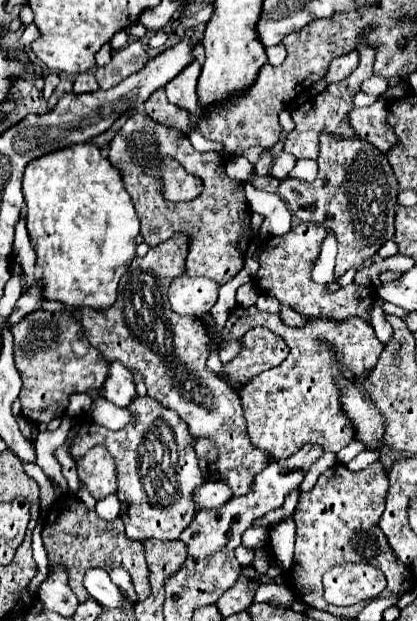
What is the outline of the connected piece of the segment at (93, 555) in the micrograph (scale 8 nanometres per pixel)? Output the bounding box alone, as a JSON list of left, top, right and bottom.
[43,494,151,600]

